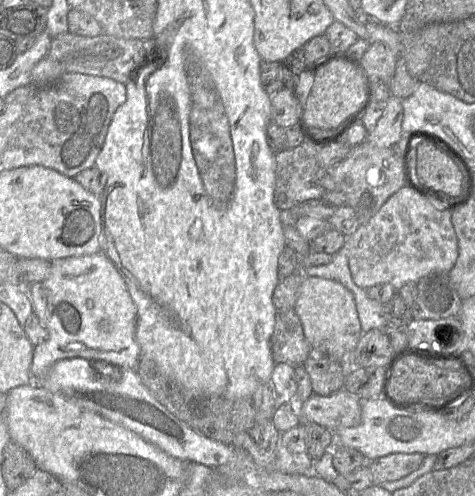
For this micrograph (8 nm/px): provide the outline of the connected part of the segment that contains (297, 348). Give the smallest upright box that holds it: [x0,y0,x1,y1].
[270,309,310,366]

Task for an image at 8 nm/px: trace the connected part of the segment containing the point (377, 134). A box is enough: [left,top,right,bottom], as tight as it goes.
[367,96,403,148]

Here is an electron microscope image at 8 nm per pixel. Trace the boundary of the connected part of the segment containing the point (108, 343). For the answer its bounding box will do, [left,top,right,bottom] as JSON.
[27,251,140,383]

